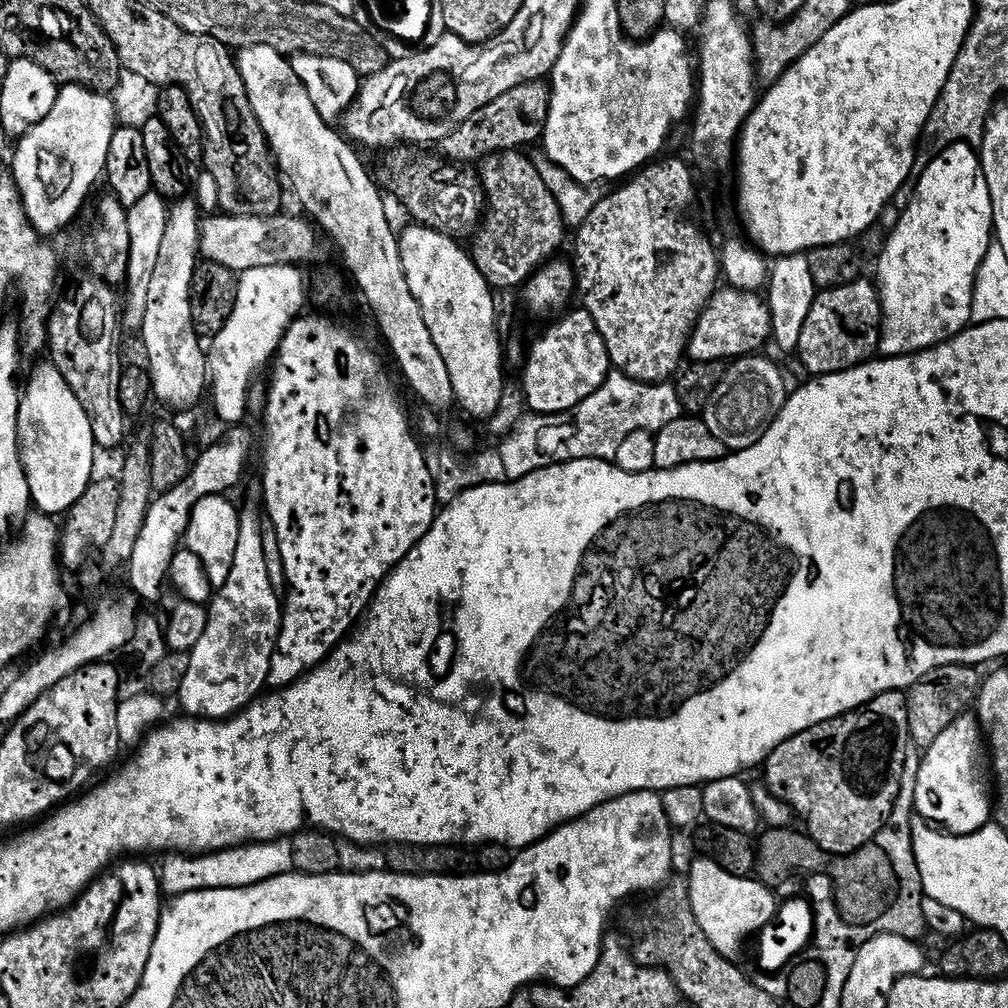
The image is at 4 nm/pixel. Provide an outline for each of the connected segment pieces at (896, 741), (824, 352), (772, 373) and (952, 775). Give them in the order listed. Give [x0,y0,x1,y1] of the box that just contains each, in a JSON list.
[[762,691,909,856],[798,278,880,377],[702,354,790,452],[915,715,994,836]]

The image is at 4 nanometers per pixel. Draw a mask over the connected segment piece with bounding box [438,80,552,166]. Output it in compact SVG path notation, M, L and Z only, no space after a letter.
M539 80L514 86L514 90L506 90L506 94L494 98L494 102L490 102L482 110L470 114L470 118L466 118L466 122L462 122L458 130L454 130L440 141L439 151L449 161L472 166L472 163L475 165L477 162L482 162L487 156L493 156L496 152L527 149L527 144L532 144L535 140L537 143L544 135L551 97L551 87Z

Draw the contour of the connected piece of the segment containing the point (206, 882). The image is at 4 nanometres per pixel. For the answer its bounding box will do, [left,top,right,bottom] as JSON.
[158,838,293,898]

